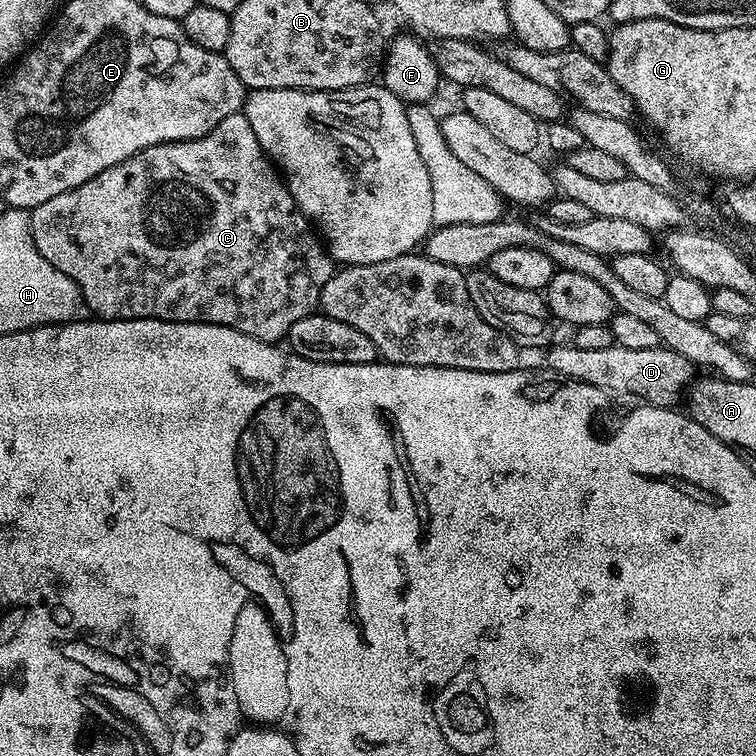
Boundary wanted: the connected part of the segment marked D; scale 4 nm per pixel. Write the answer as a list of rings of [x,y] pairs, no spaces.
[[[573,343],[549,347],[547,352],[549,373],[570,380],[581,380],[612,394],[633,392],[637,401],[654,404],[658,408],[673,407],[677,403],[675,400],[685,395],[694,379],[691,361],[663,346],[650,350],[626,350],[619,346],[606,350],[582,350]]]

